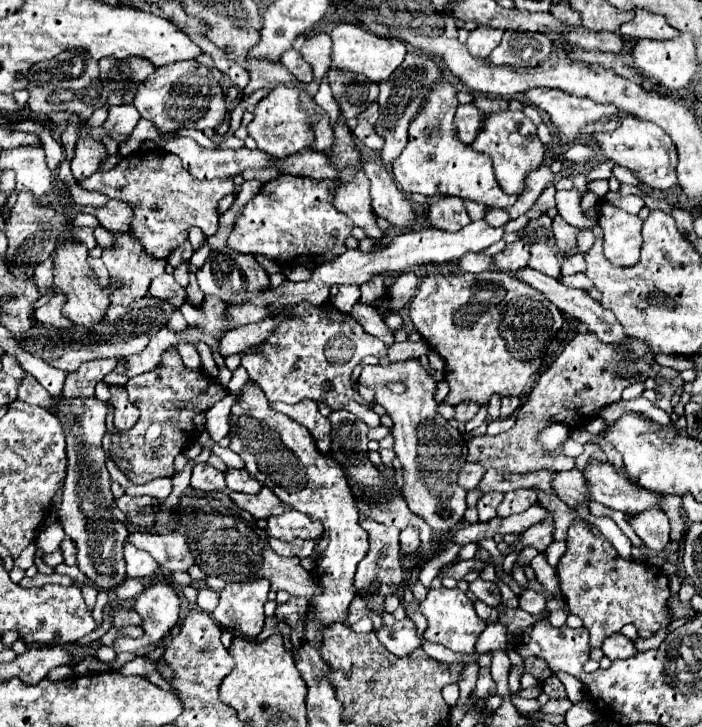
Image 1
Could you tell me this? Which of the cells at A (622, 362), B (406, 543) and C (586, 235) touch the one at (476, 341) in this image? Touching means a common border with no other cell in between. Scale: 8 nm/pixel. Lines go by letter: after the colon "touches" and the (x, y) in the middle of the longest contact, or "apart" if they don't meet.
A: touches (532, 385)
B: apart
C: apart

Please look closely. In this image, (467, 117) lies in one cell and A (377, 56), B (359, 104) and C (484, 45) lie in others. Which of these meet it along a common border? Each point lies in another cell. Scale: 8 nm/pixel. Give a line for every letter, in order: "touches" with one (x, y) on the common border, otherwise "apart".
A: apart
B: apart
C: apart

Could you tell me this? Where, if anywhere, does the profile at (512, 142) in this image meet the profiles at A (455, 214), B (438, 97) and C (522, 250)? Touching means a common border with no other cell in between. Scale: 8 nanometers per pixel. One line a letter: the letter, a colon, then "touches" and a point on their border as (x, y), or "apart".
A: apart
B: touches (493, 171)
C: apart

